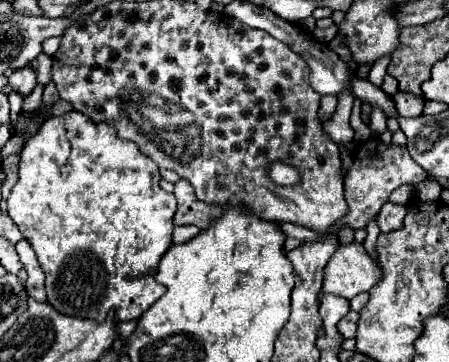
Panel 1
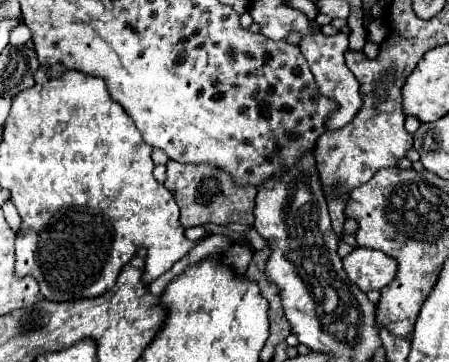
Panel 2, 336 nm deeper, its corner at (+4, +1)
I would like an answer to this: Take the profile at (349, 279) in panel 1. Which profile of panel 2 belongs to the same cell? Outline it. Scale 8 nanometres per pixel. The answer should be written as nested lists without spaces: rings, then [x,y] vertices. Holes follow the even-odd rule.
[[[356,247],[344,259],[344,271],[362,291],[370,291],[370,289],[380,291],[394,279],[396,261],[390,255],[380,253],[376,249]]]

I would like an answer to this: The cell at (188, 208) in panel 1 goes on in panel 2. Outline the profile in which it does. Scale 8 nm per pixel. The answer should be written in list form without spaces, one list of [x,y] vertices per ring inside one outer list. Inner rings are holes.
[[[168,161],[168,177],[164,187],[174,195],[178,207],[180,207],[180,223],[182,227],[196,227],[214,223],[220,227],[226,227],[230,223],[254,223],[254,199],[256,189],[254,187],[236,187],[224,171],[216,171],[216,167],[200,165],[200,167],[188,167],[176,161]]]

